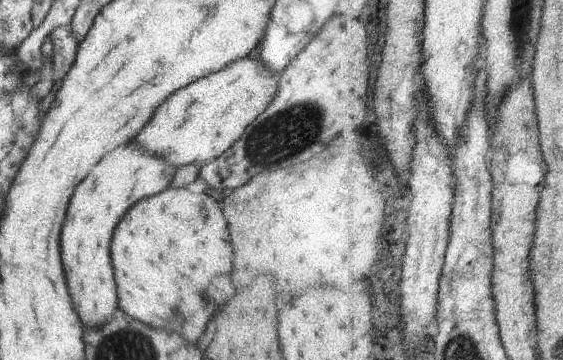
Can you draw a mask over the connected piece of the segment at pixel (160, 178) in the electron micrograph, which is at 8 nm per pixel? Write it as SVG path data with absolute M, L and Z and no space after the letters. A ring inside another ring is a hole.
M126 142L104 154L88 172L88 176L76 184L68 210L66 210L66 220L62 222L62 232L60 232L60 258L62 258L62 268L64 271L68 294L72 300L74 310L78 318L82 320L81 326L95 327L106 322L107 318L117 308L117 292L114 282L113 268L110 260L110 239L116 223L122 218L124 212L128 210L137 200L147 197L164 190L171 183L176 168L167 161L149 153L146 149L142 150L137 144Z

